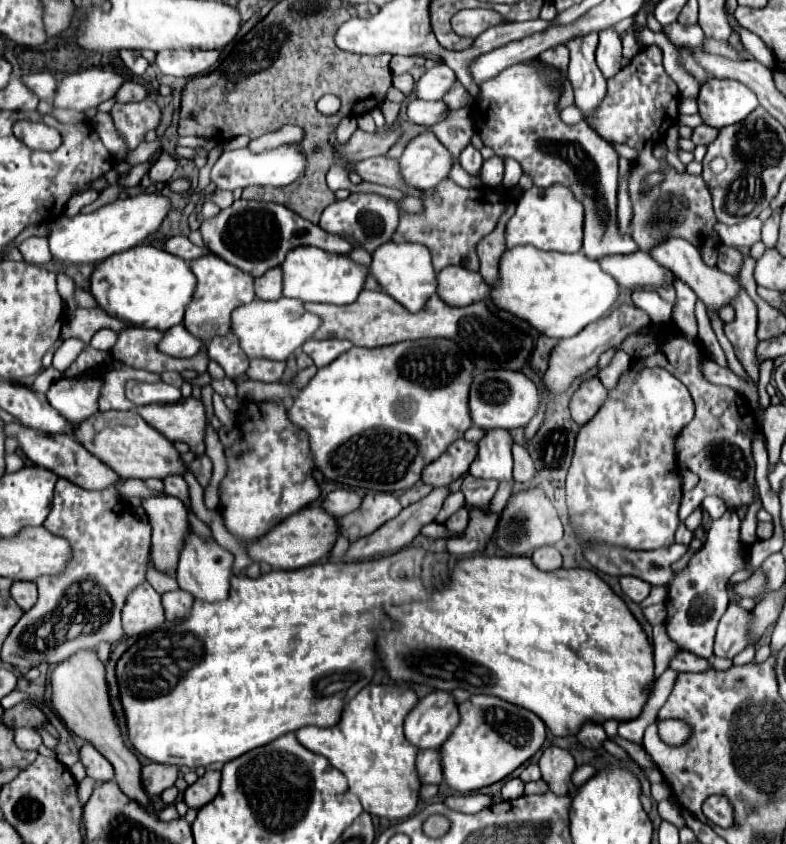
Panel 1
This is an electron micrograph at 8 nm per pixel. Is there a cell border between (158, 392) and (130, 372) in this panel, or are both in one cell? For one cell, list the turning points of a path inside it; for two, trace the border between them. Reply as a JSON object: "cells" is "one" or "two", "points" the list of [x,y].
{"cells":"two","points":[[135,406],[126,397],[125,384],[129,380],[138,380],[141,382],[148,383],[157,383],[161,380]]}

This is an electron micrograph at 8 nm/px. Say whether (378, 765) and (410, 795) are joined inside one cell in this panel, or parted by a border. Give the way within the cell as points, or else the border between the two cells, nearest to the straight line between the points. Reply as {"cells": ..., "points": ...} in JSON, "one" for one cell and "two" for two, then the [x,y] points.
{"cells":"one","points":[[389,780]]}

